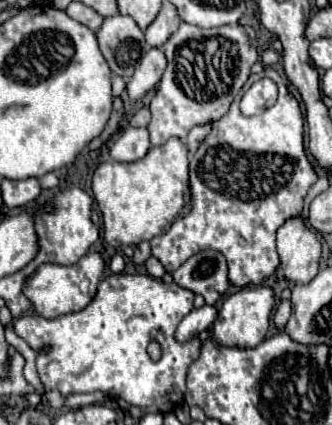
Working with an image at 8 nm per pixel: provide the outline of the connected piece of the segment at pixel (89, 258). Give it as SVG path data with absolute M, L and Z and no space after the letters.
M96 251L86 253L78 263L68 267L44 263L34 271L32 277L28 277L24 285L24 295L30 299L34 311L46 319L56 319L66 313L82 311L96 295L96 285L100 281L102 271L104 271L104 259Z

